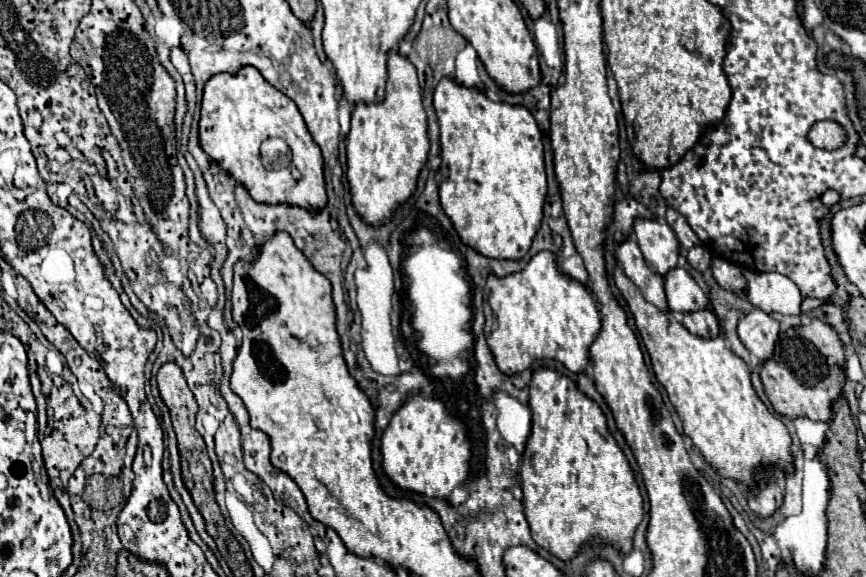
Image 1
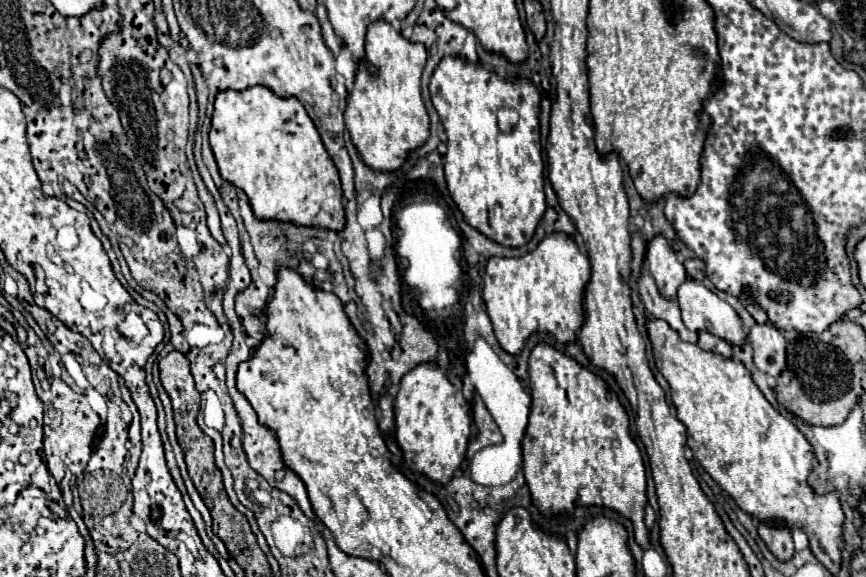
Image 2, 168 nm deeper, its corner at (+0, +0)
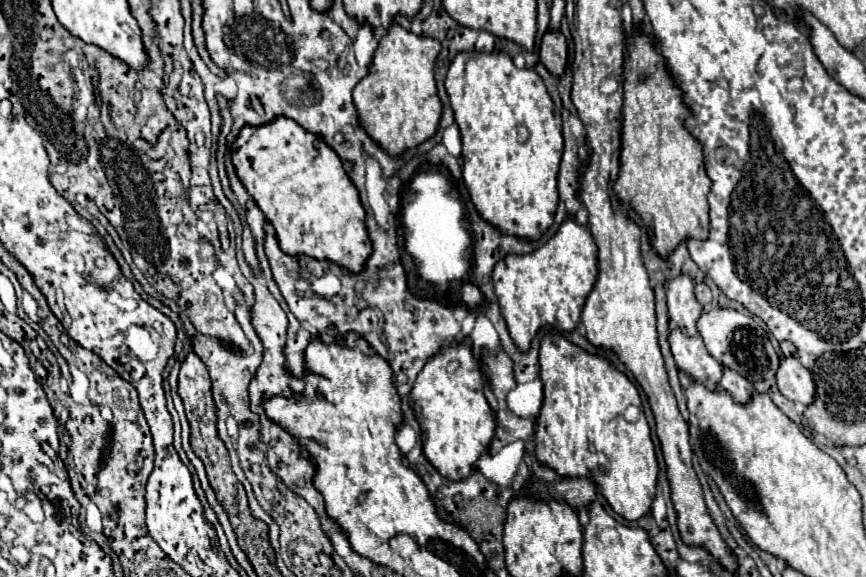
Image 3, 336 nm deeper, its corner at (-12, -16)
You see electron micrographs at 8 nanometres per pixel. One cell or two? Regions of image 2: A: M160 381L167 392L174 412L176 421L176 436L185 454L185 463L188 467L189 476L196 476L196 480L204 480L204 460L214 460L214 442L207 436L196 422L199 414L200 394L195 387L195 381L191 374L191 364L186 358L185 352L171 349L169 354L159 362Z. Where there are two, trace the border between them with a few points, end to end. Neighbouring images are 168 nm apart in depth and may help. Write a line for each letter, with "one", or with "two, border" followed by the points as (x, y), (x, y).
A: one

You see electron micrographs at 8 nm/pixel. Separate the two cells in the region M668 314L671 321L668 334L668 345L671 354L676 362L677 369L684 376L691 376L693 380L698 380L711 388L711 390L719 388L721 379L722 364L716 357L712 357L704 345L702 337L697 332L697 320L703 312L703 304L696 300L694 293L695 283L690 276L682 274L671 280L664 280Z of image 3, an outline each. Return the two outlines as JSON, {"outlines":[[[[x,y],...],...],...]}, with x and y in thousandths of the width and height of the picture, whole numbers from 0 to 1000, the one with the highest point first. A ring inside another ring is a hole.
{"outlines":[[[[788,475],[775,485],[767,485],[770,534],[775,562],[785,568],[792,582],[805,575],[805,555],[812,541],[812,527],[804,520],[803,490],[797,478]]],[[[775,562],[770,591],[785,648],[798,652],[821,676],[830,672],[835,634],[815,607],[807,579],[792,582],[785,568]]]]}

